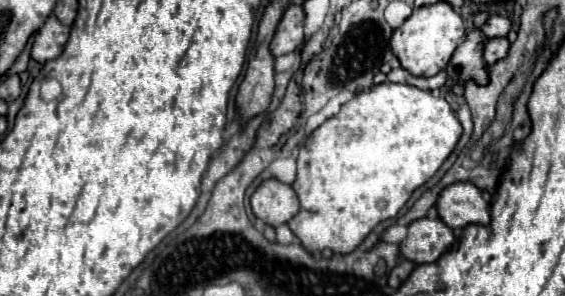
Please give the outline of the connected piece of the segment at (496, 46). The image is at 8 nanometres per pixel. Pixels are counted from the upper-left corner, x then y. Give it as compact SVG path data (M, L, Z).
M493 37L493 39L485 39L485 49L483 49L483 59L487 65L497 63L499 59L503 59L509 51L509 41L505 37Z

